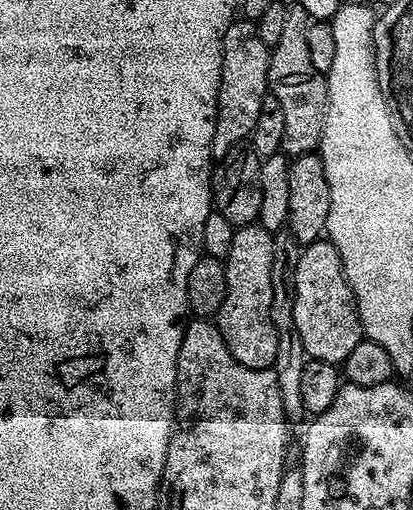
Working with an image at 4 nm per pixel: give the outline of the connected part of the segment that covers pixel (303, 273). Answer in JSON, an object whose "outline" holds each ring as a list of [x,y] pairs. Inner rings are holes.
{"outline":[[[320,237],[308,243],[299,252],[299,260],[293,268],[295,273],[295,300],[293,321],[308,356],[321,361],[342,364],[349,353],[364,338],[359,323],[359,311],[349,281],[343,272],[343,262],[337,249],[326,238]]]}

